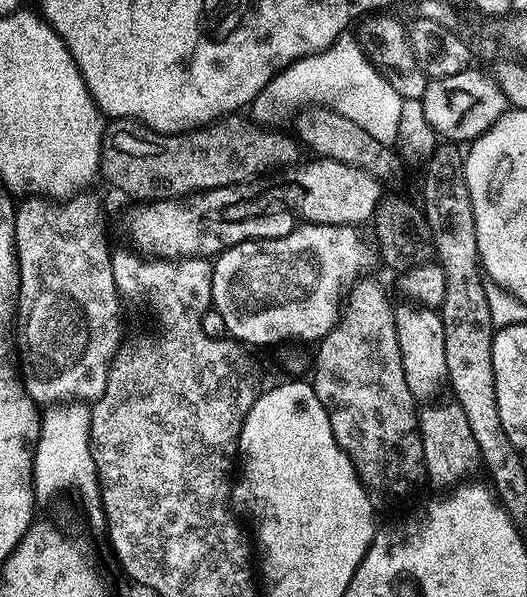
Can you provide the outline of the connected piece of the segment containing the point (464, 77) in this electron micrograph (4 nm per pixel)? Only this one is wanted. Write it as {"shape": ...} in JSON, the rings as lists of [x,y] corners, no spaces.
{"shape":[[[476,68],[457,72],[457,76],[441,76],[428,81],[422,101],[425,118],[440,139],[456,144],[470,144],[480,138],[503,114],[509,103],[495,87],[494,81]]]}

